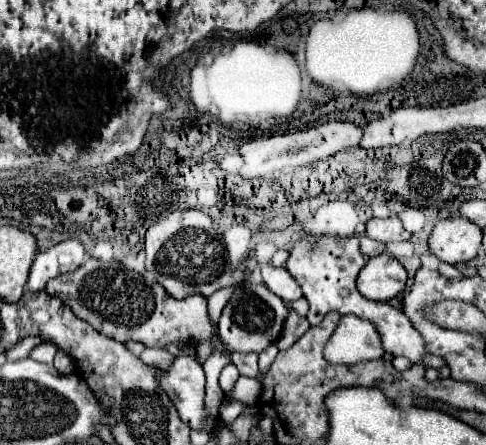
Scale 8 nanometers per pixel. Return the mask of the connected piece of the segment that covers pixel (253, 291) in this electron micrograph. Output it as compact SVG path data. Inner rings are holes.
M245 283L237 287L229 303L225 305L219 319L219 337L227 351L241 353L261 353L265 351L283 331L283 323L287 317L287 307L281 297L271 293L263 283Z

